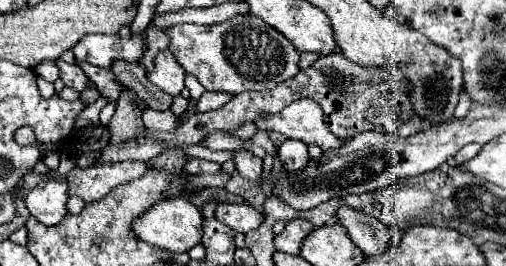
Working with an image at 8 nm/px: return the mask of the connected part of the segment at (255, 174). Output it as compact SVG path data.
M238 150L232 160L234 160L234 164L236 164L236 172L238 172L242 178L246 178L246 180L250 180L250 182L258 182L258 180L262 178L262 170L264 170L262 158L254 156L252 152Z

